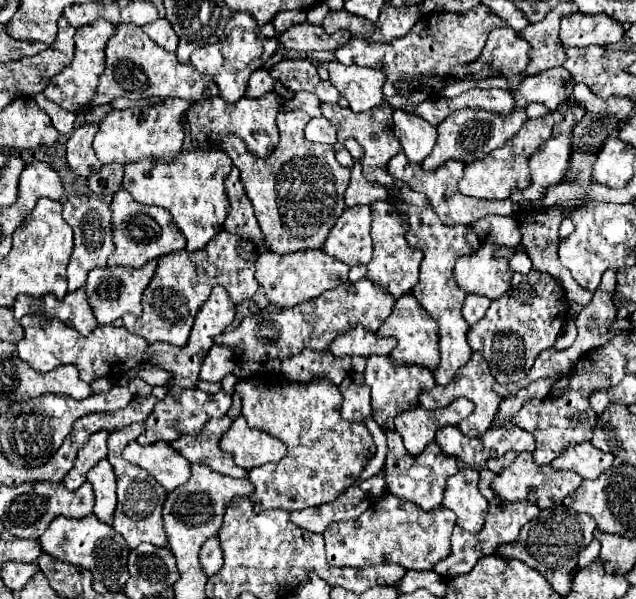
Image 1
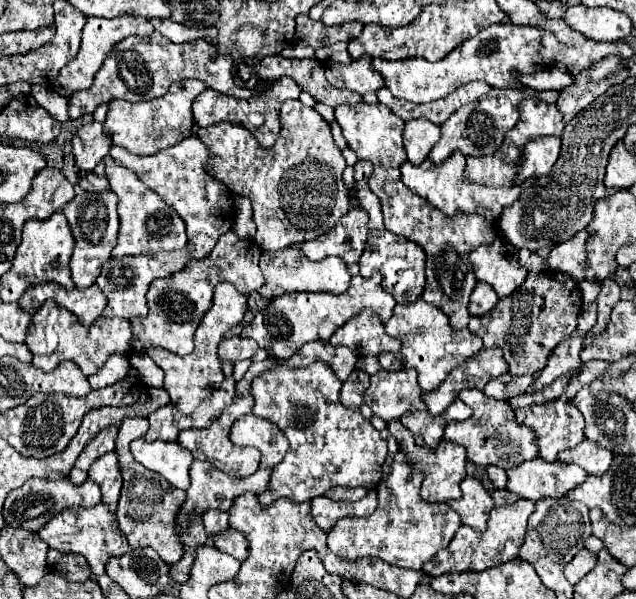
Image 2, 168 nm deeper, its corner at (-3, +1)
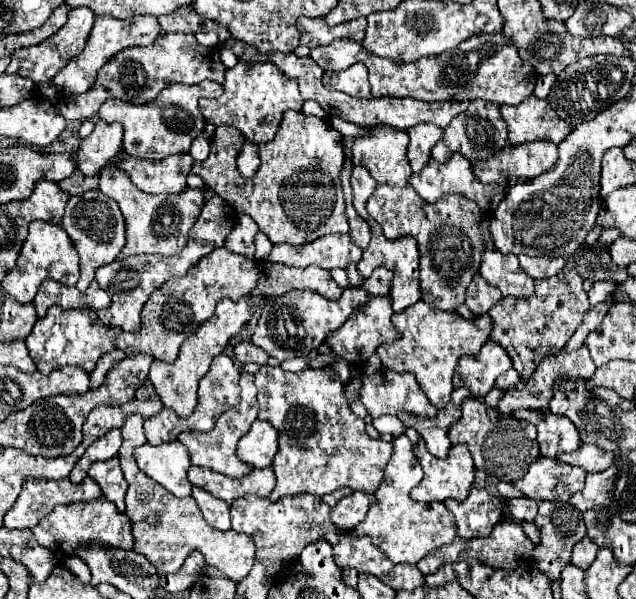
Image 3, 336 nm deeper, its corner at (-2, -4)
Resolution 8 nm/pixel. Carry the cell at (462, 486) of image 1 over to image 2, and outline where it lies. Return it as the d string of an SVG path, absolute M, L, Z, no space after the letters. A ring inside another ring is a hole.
M467 476L461 484L463 496L461 500L451 500L451 508L461 516L461 522L471 526L477 532L487 530L487 518L493 508L491 494L483 488L483 484L477 478Z

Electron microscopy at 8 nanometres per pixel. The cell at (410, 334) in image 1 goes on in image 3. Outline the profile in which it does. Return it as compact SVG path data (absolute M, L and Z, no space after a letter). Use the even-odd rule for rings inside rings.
M424 301L414 303L402 313L392 315L394 327L400 331L400 341L378 347L378 355L386 369L396 373L412 373L418 379L418 385L430 399L436 409L446 407L452 393L452 375L460 357L476 355L482 345L488 341L488 333L492 331L492 321L488 315L480 315L476 319L464 319L458 313L440 311L436 307L426 305Z

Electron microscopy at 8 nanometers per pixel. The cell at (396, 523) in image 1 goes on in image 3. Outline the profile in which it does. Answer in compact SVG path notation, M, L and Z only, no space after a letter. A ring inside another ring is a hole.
M406 435L394 439L394 455L386 465L384 479L376 491L376 503L366 513L366 519L348 531L352 537L370 537L372 543L388 555L392 563L416 565L430 551L440 549L456 537L456 523L444 503L416 503L410 499L414 483L422 481L422 467L412 451L412 441Z

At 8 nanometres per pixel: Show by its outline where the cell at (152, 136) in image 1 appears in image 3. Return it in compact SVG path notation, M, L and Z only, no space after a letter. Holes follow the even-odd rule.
M202 81L198 85L184 85L184 83L172 83L160 95L156 97L156 103L146 105L132 105L122 99L108 99L98 115L106 123L120 123L124 127L124 151L126 155L160 161L174 153L186 153L190 149L190 143L194 137L204 129L204 117L198 109L200 97L220 97L222 87L214 81Z

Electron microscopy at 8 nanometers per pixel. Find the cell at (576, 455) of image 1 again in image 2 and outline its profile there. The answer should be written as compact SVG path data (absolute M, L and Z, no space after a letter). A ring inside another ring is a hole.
M583 440L579 446L561 452L557 458L563 462L581 466L587 474L599 476L599 474L605 474L607 468L611 466L613 454L605 448L601 448L599 444L591 442L591 440Z

